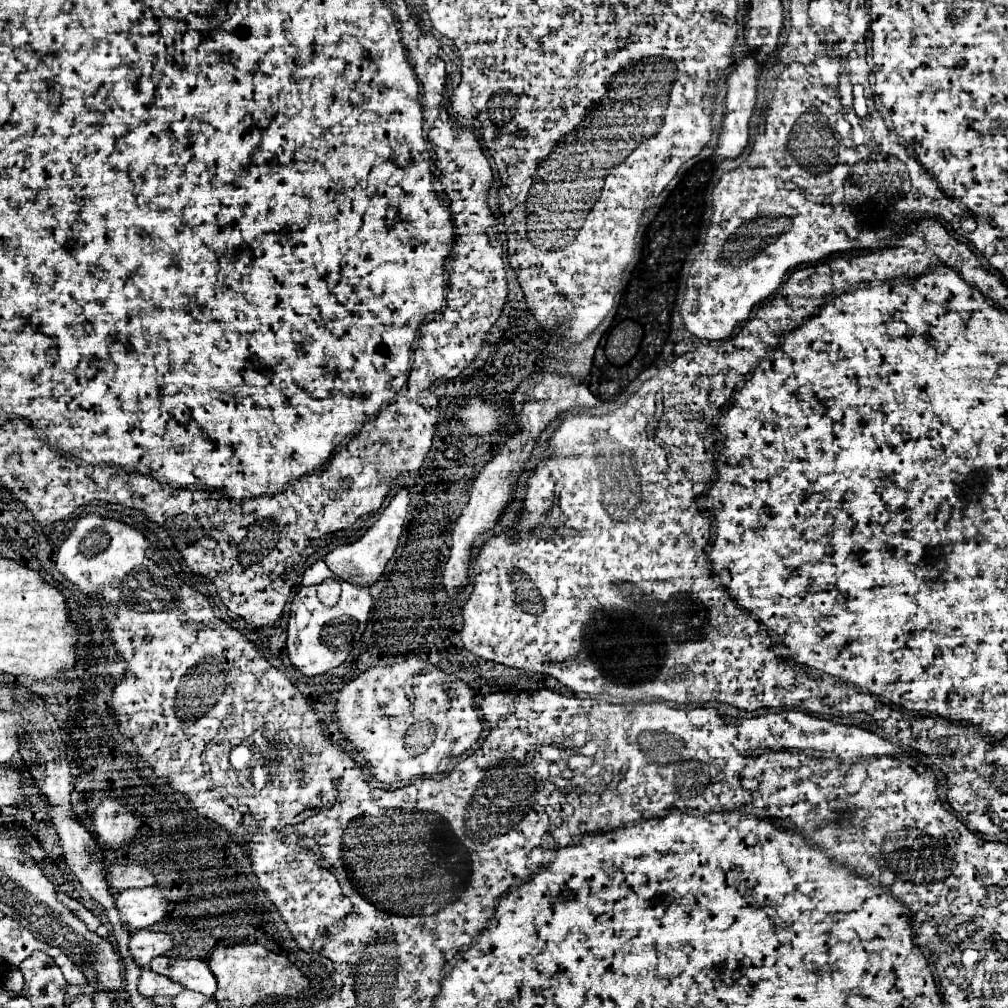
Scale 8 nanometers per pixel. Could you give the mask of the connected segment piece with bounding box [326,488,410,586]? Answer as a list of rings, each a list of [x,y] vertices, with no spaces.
[[[400,488],[394,498],[390,500],[390,504],[386,506],[386,510],[380,514],[378,522],[366,530],[366,534],[352,542],[352,544],[342,544],[336,546],[328,556],[326,556],[326,564],[336,572],[342,574],[342,578],[350,578],[350,582],[358,582],[358,586],[370,586],[378,580],[378,576],[384,572],[388,560],[392,558],[398,538],[402,534],[402,526],[404,526],[404,516],[406,516],[406,508],[408,508],[408,490]]]

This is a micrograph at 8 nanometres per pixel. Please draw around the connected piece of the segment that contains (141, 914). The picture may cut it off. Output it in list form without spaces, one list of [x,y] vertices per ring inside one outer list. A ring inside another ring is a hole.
[[[160,886],[124,890],[118,894],[116,906],[130,932],[156,924],[172,910],[172,902],[166,900],[166,890]]]

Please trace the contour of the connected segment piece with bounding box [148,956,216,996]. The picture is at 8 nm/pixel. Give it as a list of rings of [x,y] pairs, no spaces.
[[[154,958],[148,967],[152,972],[166,974],[168,978],[174,978],[188,990],[202,992],[206,996],[216,994],[216,978],[208,966],[208,962],[198,958]]]

